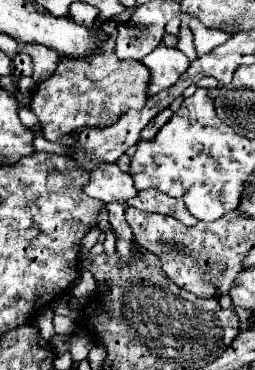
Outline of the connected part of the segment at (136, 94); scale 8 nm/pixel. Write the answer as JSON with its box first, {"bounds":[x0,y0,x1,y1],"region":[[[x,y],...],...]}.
{"bounds":[31,52,149,144],"region":[[[113,52],[93,56],[93,60],[59,60],[55,72],[35,86],[31,110],[43,126],[49,142],[77,144],[77,134],[85,128],[105,128],[115,124],[125,110],[143,108],[149,70],[137,60],[121,60]]]}

